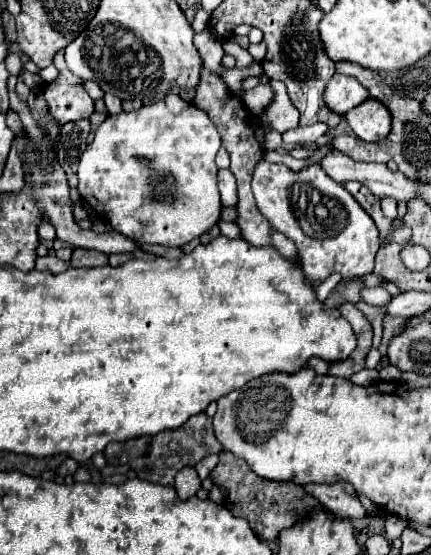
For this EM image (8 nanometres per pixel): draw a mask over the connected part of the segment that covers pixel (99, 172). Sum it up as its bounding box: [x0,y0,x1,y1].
[78,93,222,247]

